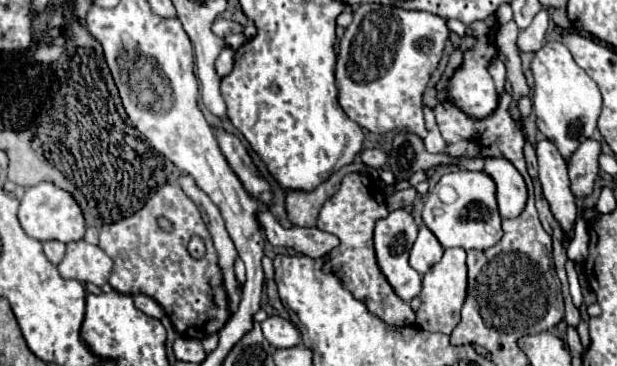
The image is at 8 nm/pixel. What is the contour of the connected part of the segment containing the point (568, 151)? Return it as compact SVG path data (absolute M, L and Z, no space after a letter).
M551 41L545 43L531 61L531 71L535 77L533 85L533 113L537 129L559 149L561 157L569 161L573 151L583 139L589 139L597 127L597 117L601 111L601 93L595 81L573 61L569 49Z

